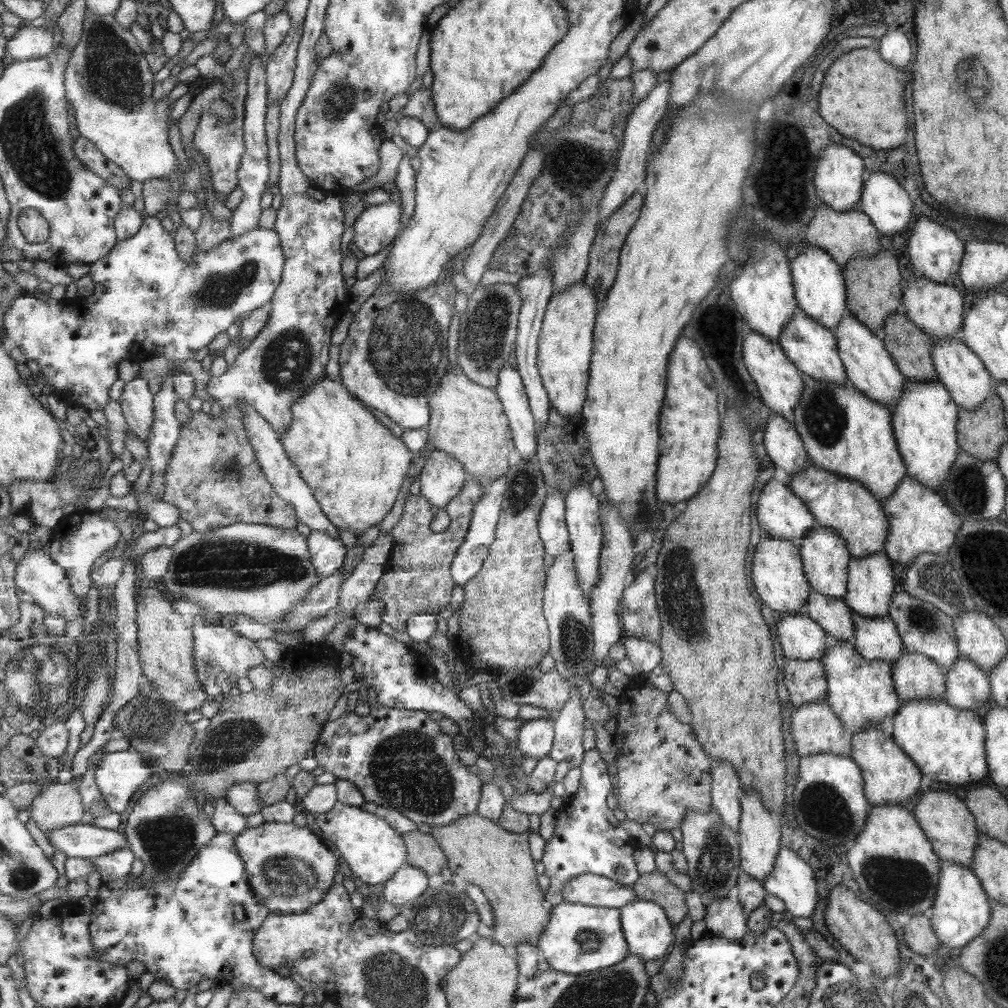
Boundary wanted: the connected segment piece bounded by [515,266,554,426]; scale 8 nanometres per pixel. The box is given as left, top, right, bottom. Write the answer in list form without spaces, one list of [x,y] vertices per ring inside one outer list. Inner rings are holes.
[[[544,266],[543,270],[535,273],[533,276],[523,276],[516,284],[518,293],[523,299],[523,306],[520,312],[520,321],[518,326],[518,337],[516,340],[516,364],[518,370],[524,380],[526,390],[528,392],[533,414],[537,419],[539,426],[544,425],[549,418],[552,400],[550,399],[548,390],[545,388],[543,377],[538,367],[538,348],[544,318],[546,311],[551,302],[554,293],[554,280],[552,272],[548,266]]]

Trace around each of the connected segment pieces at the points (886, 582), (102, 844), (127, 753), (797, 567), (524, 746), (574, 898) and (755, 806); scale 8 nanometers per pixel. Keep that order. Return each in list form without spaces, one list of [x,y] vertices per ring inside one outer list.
[[[876,552],[865,558],[850,557],[848,562],[847,593],[843,601],[847,608],[855,614],[867,618],[883,618],[888,616],[890,601],[893,597],[893,572],[891,572],[890,560],[884,552]]]
[[[84,822],[53,829],[47,839],[55,849],[65,853],[67,858],[78,859],[95,860],[129,845],[125,834]]]
[[[129,748],[114,753],[105,753],[96,766],[96,781],[105,797],[108,808],[112,812],[123,814],[133,798],[133,794],[147,782],[151,776],[151,768],[146,763],[147,757],[139,752],[133,752]]]
[[[763,535],[753,553],[751,570],[757,594],[763,604],[773,610],[775,618],[781,614],[804,612],[811,586],[805,578],[802,558],[796,543],[769,539]]]
[[[535,719],[525,722],[520,734],[520,749],[537,760],[545,758],[554,745],[556,721]]]
[[[583,873],[561,885],[561,898],[565,902],[585,906],[621,908],[636,897],[635,891],[613,879]]]
[[[754,789],[743,790],[740,798],[740,815],[736,833],[738,834],[739,852],[742,858],[740,867],[742,872],[749,873],[755,880],[762,884],[762,880],[768,876],[776,860],[776,852],[779,850],[779,820],[777,814],[767,812],[763,808],[762,800]]]

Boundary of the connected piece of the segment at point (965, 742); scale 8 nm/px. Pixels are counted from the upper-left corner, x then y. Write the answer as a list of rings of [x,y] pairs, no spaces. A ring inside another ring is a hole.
[[[908,700],[901,702],[887,729],[896,745],[913,759],[928,781],[973,786],[988,776],[986,732],[975,711],[960,710],[943,700]]]

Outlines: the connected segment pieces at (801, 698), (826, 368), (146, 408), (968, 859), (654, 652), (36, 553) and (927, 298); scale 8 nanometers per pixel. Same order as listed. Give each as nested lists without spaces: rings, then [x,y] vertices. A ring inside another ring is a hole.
[[[784,659],[783,682],[788,692],[788,699],[794,708],[799,708],[807,702],[825,700],[828,681],[820,660],[789,660]]]
[[[801,310],[794,312],[793,318],[782,330],[782,336],[778,340],[784,354],[796,365],[796,369],[806,376],[815,378],[819,382],[830,382],[837,386],[849,385],[846,378],[846,370],[842,362],[839,350],[836,346],[835,335],[832,331],[813,321]]]
[[[137,374],[125,383],[119,402],[131,430],[147,443],[155,416],[154,394],[149,390],[149,382]]]
[[[926,791],[915,801],[913,814],[924,834],[932,843],[932,850],[941,863],[951,862],[971,869],[977,849],[978,828],[965,802],[947,791]]]
[[[625,636],[622,640],[625,657],[630,660],[638,674],[646,674],[652,668],[660,664],[661,650],[654,642],[647,642],[635,636]]]
[[[29,550],[23,560],[17,565],[17,587],[21,593],[29,594],[41,608],[47,611],[47,614],[60,614],[67,620],[75,620],[81,612],[79,611],[80,600],[73,591],[71,591],[71,581],[64,570],[64,567],[57,564],[51,555],[43,550]]]
[[[915,273],[906,280],[902,308],[904,316],[931,340],[956,336],[962,330],[963,298],[953,285],[937,284]]]

